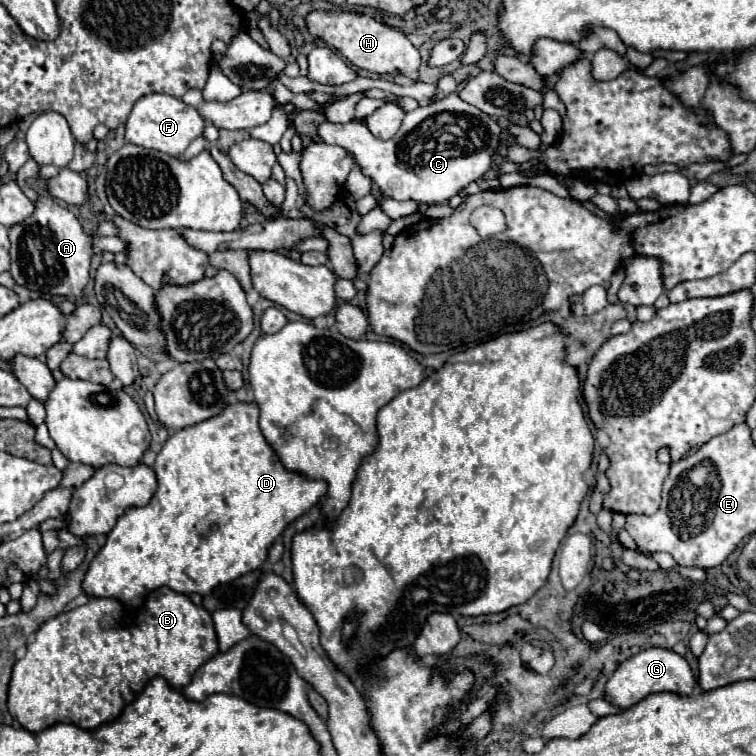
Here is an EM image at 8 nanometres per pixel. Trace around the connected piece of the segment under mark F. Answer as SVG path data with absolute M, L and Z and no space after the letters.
M153 93L135 103L125 123L125 141L145 149L167 153L171 157L179 157L189 147L189 143L203 133L203 127L205 127L205 121L195 107L185 105L177 97L171 97L165 93Z

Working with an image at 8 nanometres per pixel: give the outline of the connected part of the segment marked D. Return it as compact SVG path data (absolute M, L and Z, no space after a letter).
M237 401L227 405L219 417L185 427L165 441L153 465L159 481L155 495L145 507L125 509L123 517L119 517L107 535L105 547L97 553L85 575L85 593L117 599L129 611L135 611L149 591L163 585L185 595L209 595L217 585L235 581L265 565L269 545L291 521L307 513L327 493L327 483L285 469L263 437L257 419L257 403Z

